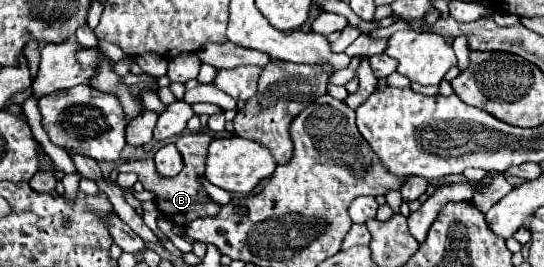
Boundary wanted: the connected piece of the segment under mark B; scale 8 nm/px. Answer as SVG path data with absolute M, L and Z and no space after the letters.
M186 133L184 135L184 143L188 143L188 165L184 165L182 173L178 177L172 177L172 179L162 179L156 169L154 169L154 161L152 159L142 159L142 161L134 161L134 163L126 163L122 167L122 171L136 171L140 173L140 181L144 183L144 189L148 189L150 193L156 195L156 207L158 211L168 219L172 221L174 225L180 225L180 227L188 227L188 223L192 223L194 219L200 219L200 217L212 217L212 215L218 215L218 211L222 209L220 203L216 203L202 187L200 183L200 177L204 175L204 165L206 165L206 151L208 151L208 143L212 141L214 137L210 137L210 133Z

